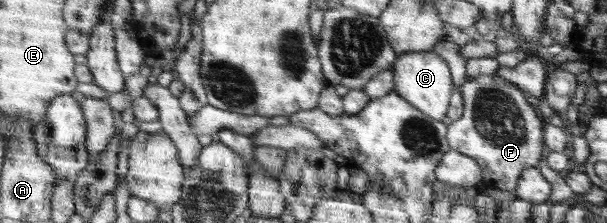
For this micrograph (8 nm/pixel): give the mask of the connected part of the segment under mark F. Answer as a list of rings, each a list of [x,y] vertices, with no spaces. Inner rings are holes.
[[[481,75],[477,78],[469,78],[461,86],[461,95],[463,95],[464,111],[461,118],[449,124],[447,132],[449,146],[479,164],[483,176],[481,181],[485,186],[513,192],[523,172],[535,167],[543,156],[543,130],[537,112],[525,102],[521,90],[515,84],[499,76]]]

